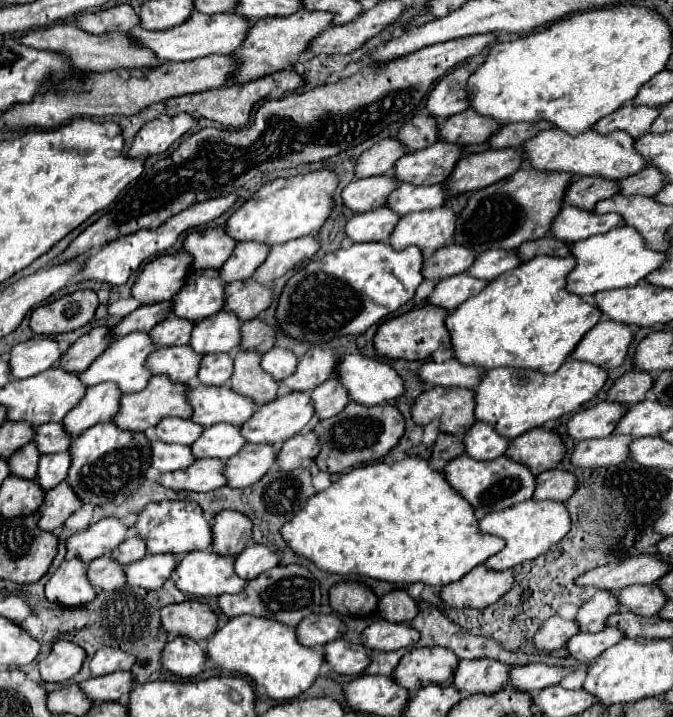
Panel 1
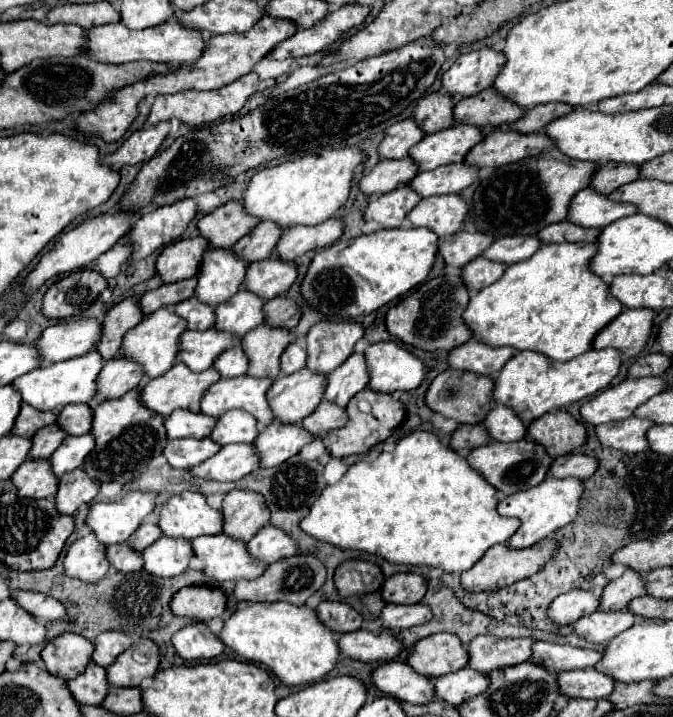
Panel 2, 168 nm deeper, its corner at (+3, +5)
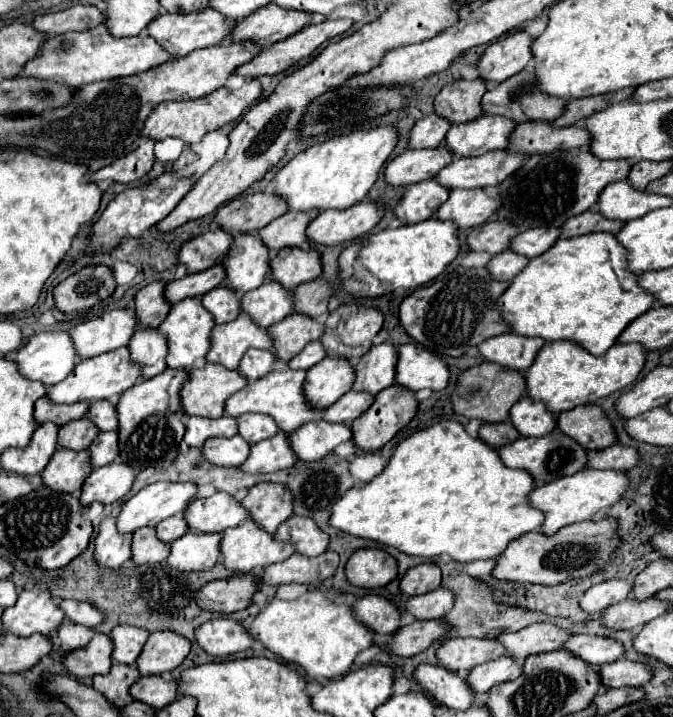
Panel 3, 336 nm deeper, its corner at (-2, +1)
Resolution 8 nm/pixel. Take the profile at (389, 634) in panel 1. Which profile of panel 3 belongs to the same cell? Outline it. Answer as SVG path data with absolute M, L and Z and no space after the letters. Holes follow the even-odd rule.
M439 586L437 590L423 594L423 596L411 596L407 600L405 610L413 614L417 620L435 620L443 618L455 602L455 594L449 588Z

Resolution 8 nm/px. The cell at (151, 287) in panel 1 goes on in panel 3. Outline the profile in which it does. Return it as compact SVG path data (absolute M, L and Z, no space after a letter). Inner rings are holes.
M209 230L189 242L183 244L179 252L179 262L187 266L189 274L203 272L215 264L219 264L233 242L233 236L225 230Z

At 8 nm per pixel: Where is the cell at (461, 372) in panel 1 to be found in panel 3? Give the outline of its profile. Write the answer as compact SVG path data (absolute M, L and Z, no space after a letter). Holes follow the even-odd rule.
M501 334L481 342L479 350L487 362L497 362L501 366L525 372L533 364L541 346L543 346L541 338L521 338L519 334Z

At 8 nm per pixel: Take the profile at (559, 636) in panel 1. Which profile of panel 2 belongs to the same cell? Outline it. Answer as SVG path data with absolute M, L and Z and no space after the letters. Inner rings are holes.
M572 590L560 594L548 608L548 620L556 626L568 626L582 616L588 616L598 610L598 598L586 590Z

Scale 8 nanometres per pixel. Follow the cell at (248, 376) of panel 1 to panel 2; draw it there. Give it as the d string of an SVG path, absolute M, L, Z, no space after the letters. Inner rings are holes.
M266 324L250 330L242 338L242 350L248 356L246 376L276 380L280 372L280 354L290 342L294 342L294 336L288 330L270 328Z

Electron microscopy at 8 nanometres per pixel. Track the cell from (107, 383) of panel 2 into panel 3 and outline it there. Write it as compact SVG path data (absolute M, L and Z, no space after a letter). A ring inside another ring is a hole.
M149 326L137 328L129 342L129 350L131 350L133 362L143 366L145 378L153 378L167 368L165 354L169 350L167 350L165 336L157 328L149 328Z

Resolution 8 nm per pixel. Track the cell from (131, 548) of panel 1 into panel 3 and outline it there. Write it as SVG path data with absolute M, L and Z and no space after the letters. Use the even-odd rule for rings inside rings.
M183 514L171 516L171 518L167 518L167 520L163 520L163 522L157 524L157 536L159 536L159 540L163 540L167 544L175 542L177 538L181 538L187 532L189 532L189 526L185 526Z

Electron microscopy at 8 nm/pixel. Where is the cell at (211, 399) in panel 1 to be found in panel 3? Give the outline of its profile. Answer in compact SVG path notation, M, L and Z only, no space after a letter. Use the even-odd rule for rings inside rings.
M291 368L273 370L267 376L249 382L243 390L233 394L225 404L225 412L235 418L241 414L247 414L247 412L263 412L263 414L269 414L275 418L279 430L293 432L293 430L301 428L305 422L311 422L321 416L319 410L309 410L309 406L305 406L305 394L301 394L305 374L307 374L305 370L291 370Z

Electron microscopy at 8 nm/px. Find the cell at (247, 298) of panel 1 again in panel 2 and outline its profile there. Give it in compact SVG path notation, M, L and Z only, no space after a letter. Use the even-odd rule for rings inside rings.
M272 256L264 262L254 262L248 266L242 288L246 288L262 300L272 300L274 296L284 294L294 280L296 266Z

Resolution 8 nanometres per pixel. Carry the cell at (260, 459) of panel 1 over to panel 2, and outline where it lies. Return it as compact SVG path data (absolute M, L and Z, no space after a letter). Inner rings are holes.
M272 422L256 436L252 446L260 458L260 468L272 468L294 456L312 440L314 438L302 426Z

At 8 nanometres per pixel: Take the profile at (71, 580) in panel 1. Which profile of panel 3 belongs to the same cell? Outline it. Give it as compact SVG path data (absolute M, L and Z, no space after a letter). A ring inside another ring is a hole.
M107 516L95 538L95 560L99 566L121 568L131 558L131 534L121 534L117 530L117 518Z

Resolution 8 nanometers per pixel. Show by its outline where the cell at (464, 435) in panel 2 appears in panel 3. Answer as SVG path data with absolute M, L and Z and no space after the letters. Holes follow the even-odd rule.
M497 422L497 424L483 424L483 428L479 430L479 438L495 448L507 446L511 442L515 442L519 438L517 428L511 422Z

